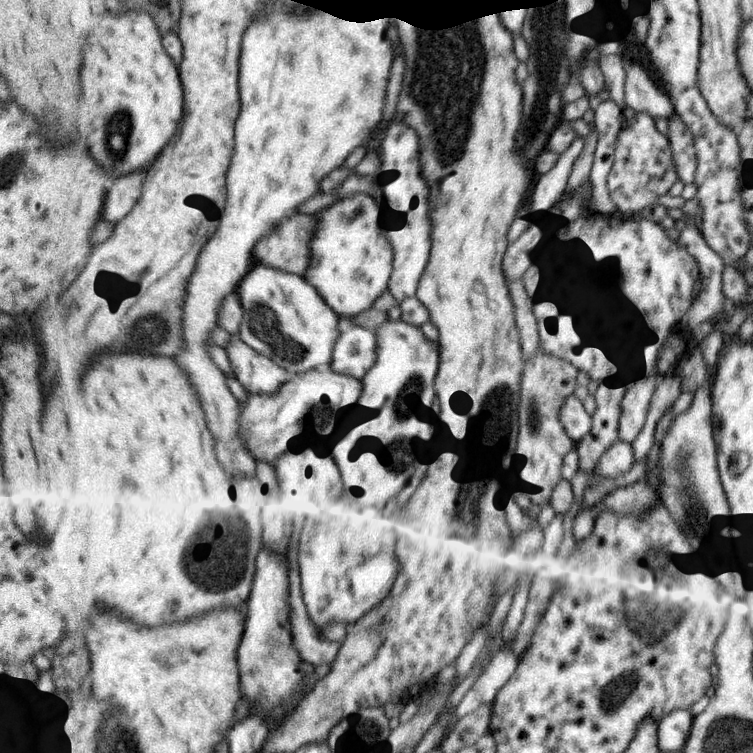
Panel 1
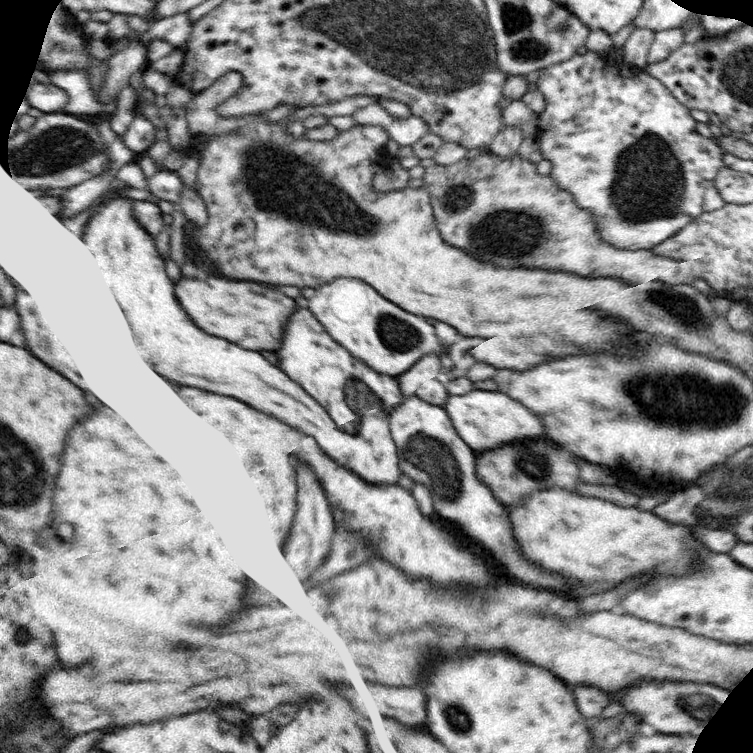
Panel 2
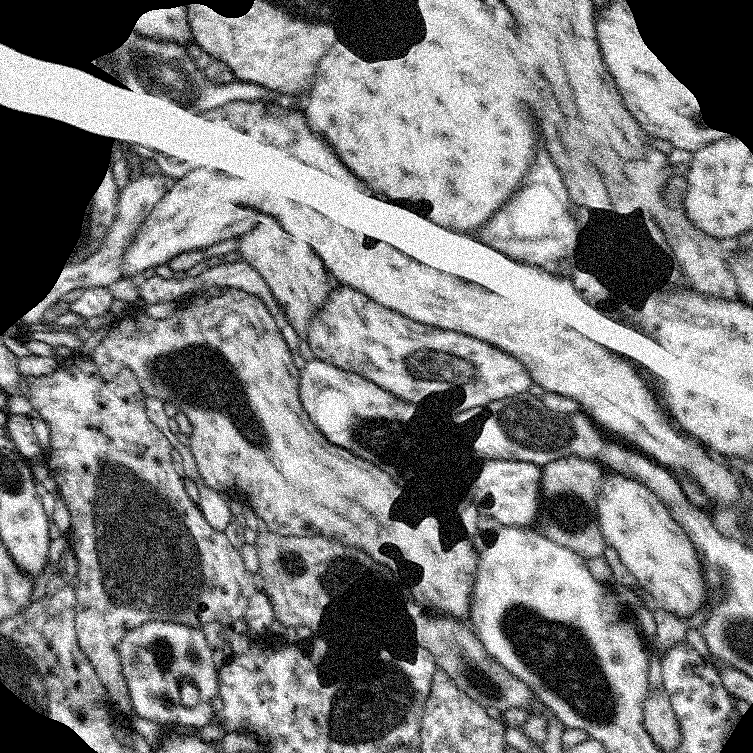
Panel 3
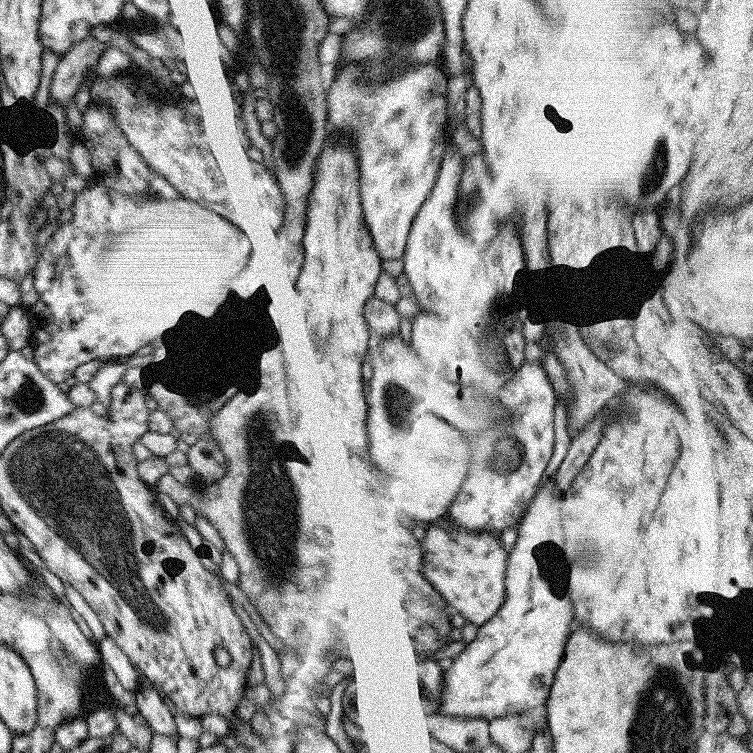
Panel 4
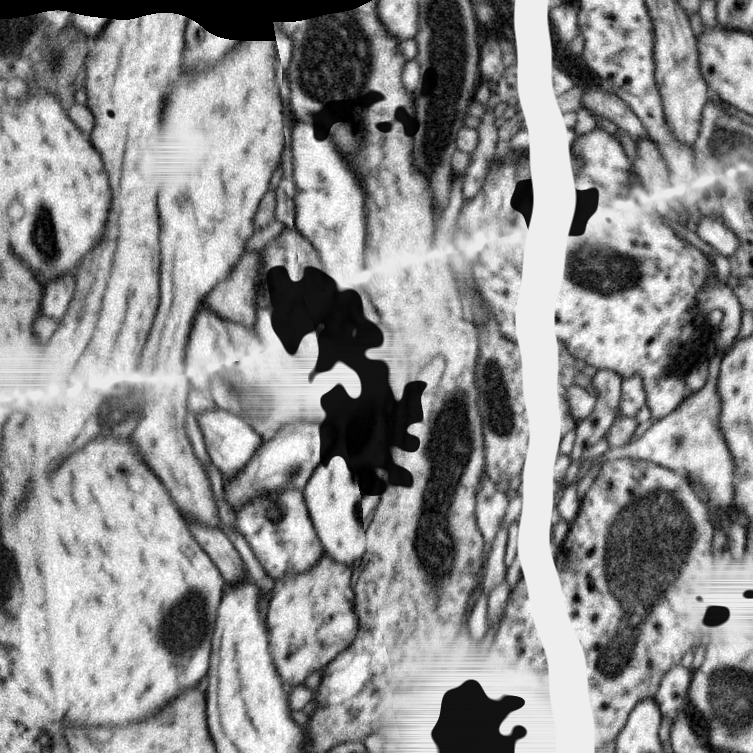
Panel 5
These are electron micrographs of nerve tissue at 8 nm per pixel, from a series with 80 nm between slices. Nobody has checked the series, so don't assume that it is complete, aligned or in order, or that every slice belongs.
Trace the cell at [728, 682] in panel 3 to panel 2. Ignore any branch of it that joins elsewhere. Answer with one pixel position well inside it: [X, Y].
[752, 553]

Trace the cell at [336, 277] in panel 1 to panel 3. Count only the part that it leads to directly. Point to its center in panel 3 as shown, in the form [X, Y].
[506, 493]

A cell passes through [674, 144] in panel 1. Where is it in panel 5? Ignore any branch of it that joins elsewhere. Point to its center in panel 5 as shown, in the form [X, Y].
[652, 166]

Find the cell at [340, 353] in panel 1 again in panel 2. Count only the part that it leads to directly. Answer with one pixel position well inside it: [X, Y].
[430, 389]

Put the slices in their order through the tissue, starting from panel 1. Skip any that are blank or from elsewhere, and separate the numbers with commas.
1, 5, 4, 2, 3

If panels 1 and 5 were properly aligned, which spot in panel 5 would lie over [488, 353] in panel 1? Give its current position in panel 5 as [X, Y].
[445, 351]

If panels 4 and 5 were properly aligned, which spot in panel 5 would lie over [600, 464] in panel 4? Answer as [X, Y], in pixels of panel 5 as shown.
[169, 537]

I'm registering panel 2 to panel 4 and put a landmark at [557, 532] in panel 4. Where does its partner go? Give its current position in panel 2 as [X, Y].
[267, 408]

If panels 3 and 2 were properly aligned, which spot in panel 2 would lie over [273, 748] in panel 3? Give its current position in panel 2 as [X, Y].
[633, 78]

